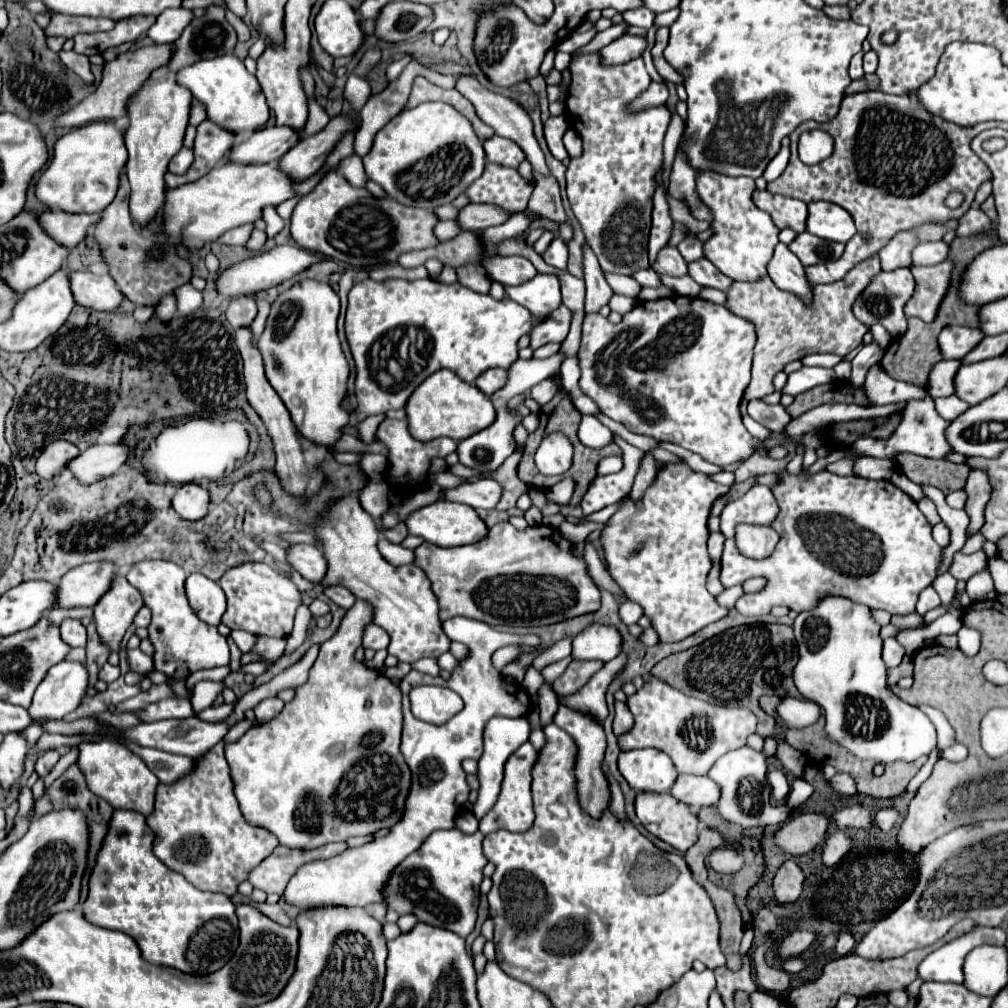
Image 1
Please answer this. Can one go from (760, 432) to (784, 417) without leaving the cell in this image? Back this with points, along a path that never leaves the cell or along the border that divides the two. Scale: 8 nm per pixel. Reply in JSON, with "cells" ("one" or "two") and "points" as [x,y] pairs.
{"cells":"two","points":[[748,414],[757,423],[760,423],[761,425],[767,427],[767,429],[770,432]]}

